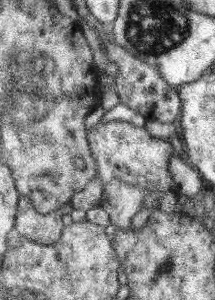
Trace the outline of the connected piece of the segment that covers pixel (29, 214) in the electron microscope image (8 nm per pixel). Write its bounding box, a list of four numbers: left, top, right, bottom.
[16,196,65,244]

